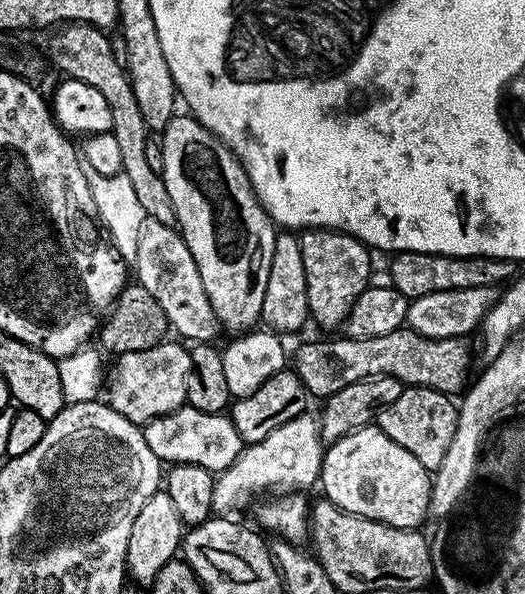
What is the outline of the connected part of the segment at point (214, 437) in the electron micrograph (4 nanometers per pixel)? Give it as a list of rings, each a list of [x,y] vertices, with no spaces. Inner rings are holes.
[[[187,404],[179,406],[166,416],[145,422],[142,429],[146,444],[150,444],[150,452],[154,452],[161,463],[198,464],[213,472],[230,468],[230,464],[238,460],[246,445],[227,413],[211,414]]]

